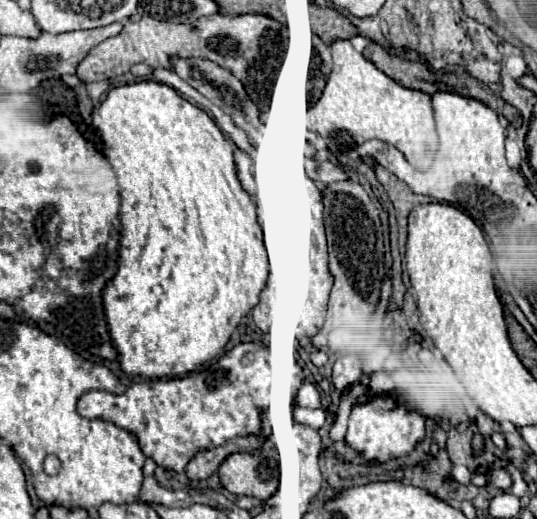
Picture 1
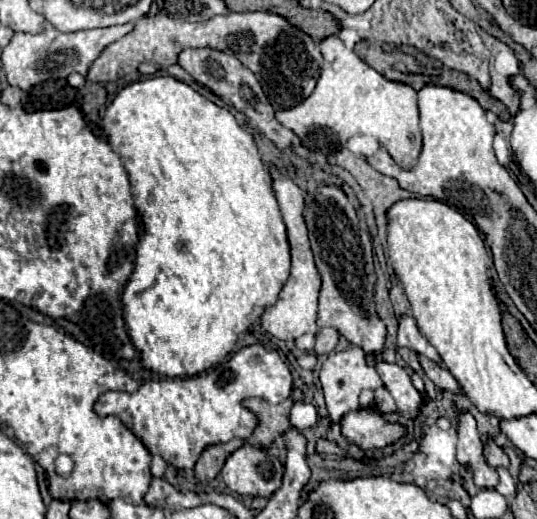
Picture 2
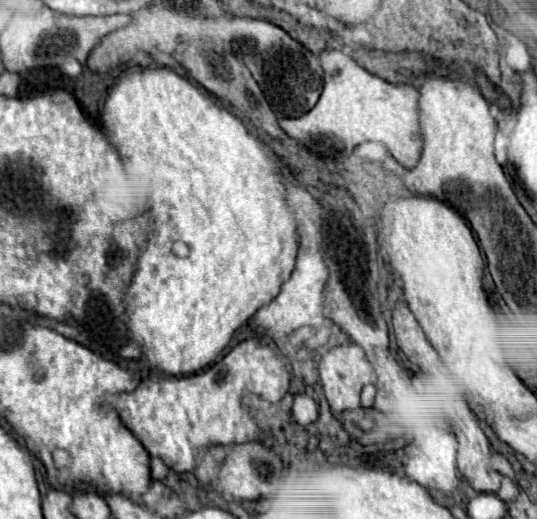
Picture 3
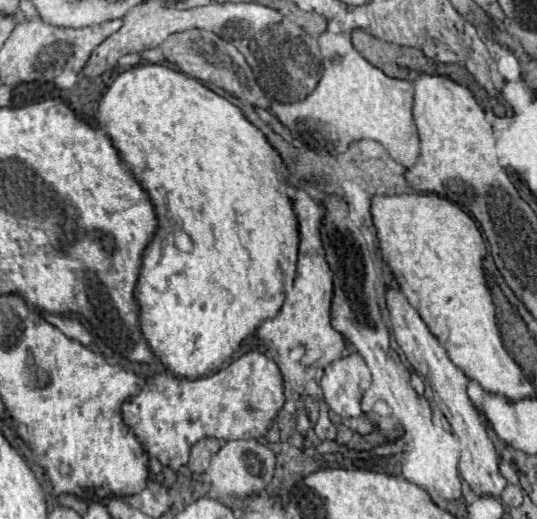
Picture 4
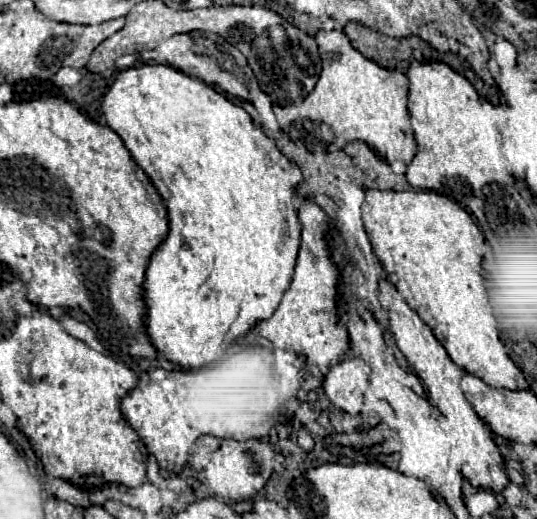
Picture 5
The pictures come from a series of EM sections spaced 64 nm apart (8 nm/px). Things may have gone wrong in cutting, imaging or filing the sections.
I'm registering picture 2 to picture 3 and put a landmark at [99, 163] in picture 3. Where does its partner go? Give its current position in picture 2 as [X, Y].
[101, 162]

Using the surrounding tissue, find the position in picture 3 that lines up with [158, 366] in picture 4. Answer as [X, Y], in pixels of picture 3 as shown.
[152, 361]

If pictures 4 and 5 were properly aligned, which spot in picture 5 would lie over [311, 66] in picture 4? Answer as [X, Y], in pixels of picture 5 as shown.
[309, 67]

